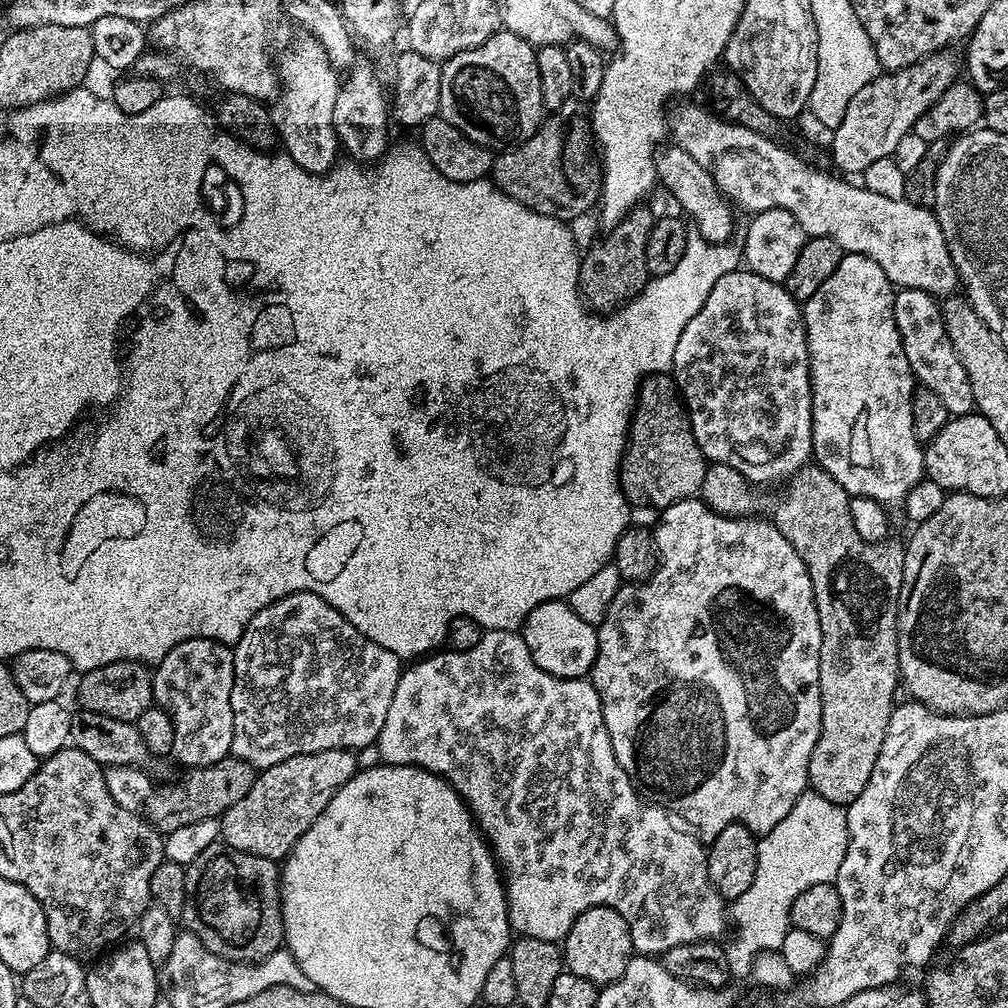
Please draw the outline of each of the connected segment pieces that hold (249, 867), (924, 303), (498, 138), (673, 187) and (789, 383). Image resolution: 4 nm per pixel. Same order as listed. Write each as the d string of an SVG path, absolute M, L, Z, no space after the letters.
M217 842L206 846L186 868L182 924L214 954L240 964L255 964L281 951L284 919L280 914L280 868L277 861Z
M918 288L899 289L894 298L894 322L906 350L906 362L910 362L913 373L919 379L934 386L934 390L942 398L942 406L946 406L946 410L953 416L973 411L966 366L962 366L962 358L958 358L954 342L950 342L950 334L946 334L944 319L938 314L933 297Z
M498 30L482 46L471 48L443 61L439 115L483 148L503 150L531 138L546 116L539 78L537 49L510 30Z
M675 146L669 148L665 156L663 153L656 158L656 179L659 187L664 187L676 199L677 206L681 208L679 211L691 221L694 228L696 223L695 231L703 240L708 240L712 244L729 243L733 239L731 212L733 209L725 197L720 195L714 178L710 178L710 174L706 174L701 164L695 158L690 158L686 150Z
M747 270L722 274L722 278L714 282L710 294L706 294L706 302L702 302L702 308L698 310L698 314L694 314L690 322L686 322L682 330L682 338L678 338L678 346L674 346L670 375L676 382L676 391L680 393L684 407L688 409L692 433L702 450L705 461L734 466L734 470L738 470L738 474L742 474L753 485L764 486L760 484L768 484L771 480L787 481L813 459L812 375L808 365L808 335L804 329L804 314L801 305L792 297L784 284L775 284Z

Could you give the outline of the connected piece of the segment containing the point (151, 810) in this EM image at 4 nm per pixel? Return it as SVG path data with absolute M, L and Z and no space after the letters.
M231 754L205 768L188 768L185 773L173 784L153 787L142 809L148 823L161 834L173 832L181 826L191 826L194 822L223 816L230 806L234 806L234 802L238 802L238 798L245 796L246 790L250 790L258 775L257 769L251 764Z

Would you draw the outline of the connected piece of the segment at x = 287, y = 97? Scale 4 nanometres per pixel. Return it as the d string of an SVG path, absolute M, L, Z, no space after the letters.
M301 35L301 40L278 60L280 91L271 101L270 111L283 151L302 170L315 176L323 176L337 163L338 141L334 130L334 98L342 83L338 70L326 58L326 50L311 36Z

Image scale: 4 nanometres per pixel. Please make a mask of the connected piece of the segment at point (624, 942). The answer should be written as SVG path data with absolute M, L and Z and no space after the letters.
M591 908L576 919L574 926L565 934L562 941L562 964L578 978L586 978L592 984L603 986L612 984L626 970L634 949L626 918L613 908Z

